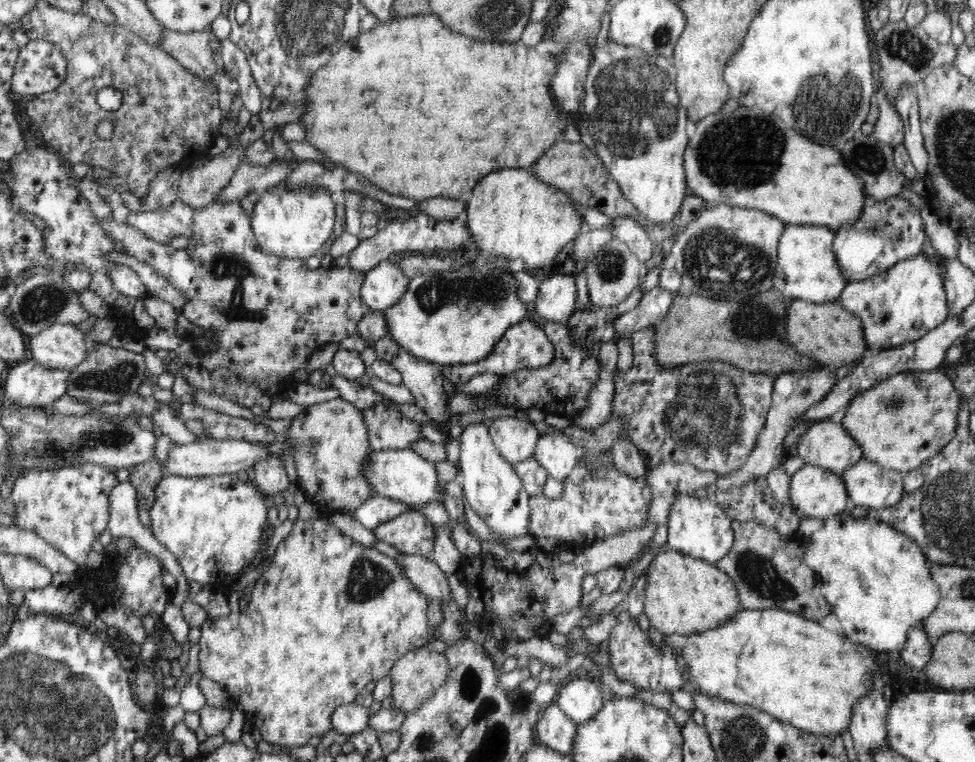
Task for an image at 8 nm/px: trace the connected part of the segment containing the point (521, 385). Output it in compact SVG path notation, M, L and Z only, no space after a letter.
M545 321L541 324L541 327L545 330L546 336L553 342L553 362L545 367L537 369L525 368L507 375L501 375L498 384L492 390L485 392L483 398L489 400L491 406L514 406L522 410L539 408L550 415L569 416L573 424L573 419L576 418L580 412L586 410L586 404L590 404L590 401L588 401L588 398L590 398L590 390L594 382L598 382L602 365L600 365L598 356L594 357L591 349L572 341L572 335L570 335L570 329L568 329L566 323Z

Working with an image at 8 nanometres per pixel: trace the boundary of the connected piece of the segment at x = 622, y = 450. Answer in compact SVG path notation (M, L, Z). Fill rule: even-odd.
M625 436L613 440L611 454L613 454L615 468L618 468L620 473L634 478L646 477L648 469L641 453Z

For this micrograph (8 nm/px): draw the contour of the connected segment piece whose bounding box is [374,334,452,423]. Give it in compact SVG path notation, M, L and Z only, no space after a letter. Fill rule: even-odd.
M390 334L380 337L374 346L377 358L394 365L394 368L401 374L403 385L414 395L417 406L422 407L424 413L431 420L439 423L452 416L451 410L447 408L450 396L447 391L448 384L445 383L442 371L439 370L441 365L413 357L408 351L398 346L398 343L394 342Z

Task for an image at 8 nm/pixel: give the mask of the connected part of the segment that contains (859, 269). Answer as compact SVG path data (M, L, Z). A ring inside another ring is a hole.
M894 196L886 200L866 197L858 220L835 231L832 250L838 261L839 271L850 282L869 279L872 275L889 271L901 260L914 258L922 253L924 242L926 230L922 216L910 201Z

